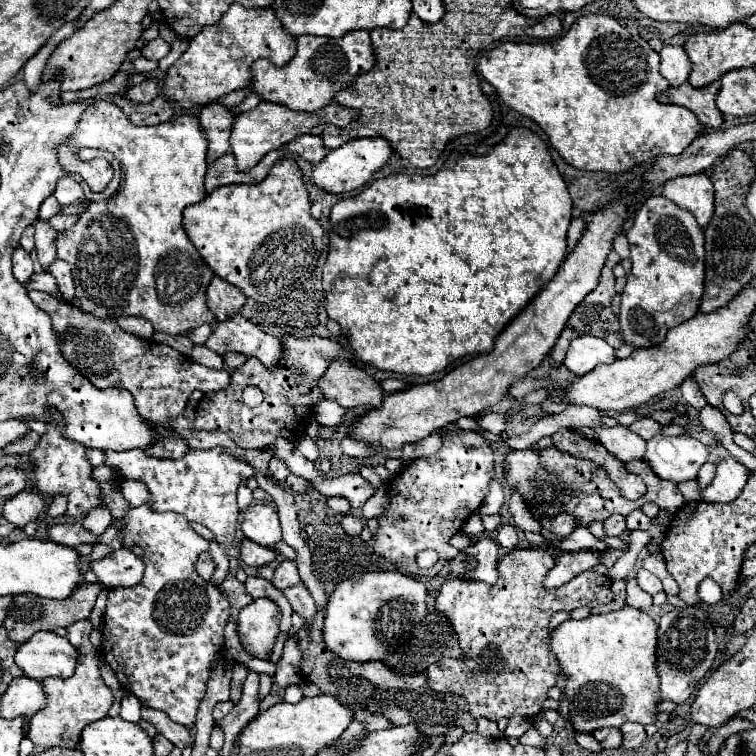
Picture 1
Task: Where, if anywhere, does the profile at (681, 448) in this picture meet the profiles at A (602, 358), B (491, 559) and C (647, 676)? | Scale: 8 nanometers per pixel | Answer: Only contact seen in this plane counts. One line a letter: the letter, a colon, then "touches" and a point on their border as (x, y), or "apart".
A: apart
B: apart
C: apart

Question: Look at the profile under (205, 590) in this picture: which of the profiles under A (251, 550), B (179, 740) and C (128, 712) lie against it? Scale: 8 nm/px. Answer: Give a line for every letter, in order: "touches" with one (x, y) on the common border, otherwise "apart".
A: apart
B: touches (166, 715)
C: touches (135, 696)

